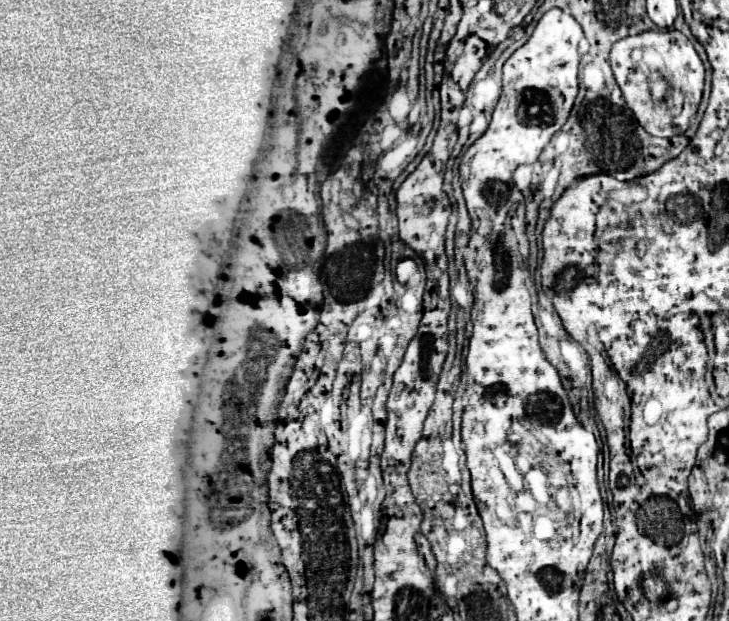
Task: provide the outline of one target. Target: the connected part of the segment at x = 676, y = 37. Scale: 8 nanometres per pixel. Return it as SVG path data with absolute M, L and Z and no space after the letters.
M672 29L624 37L610 51L610 67L626 105L648 133L656 137L674 137L688 129L702 99L706 69L684 33Z

